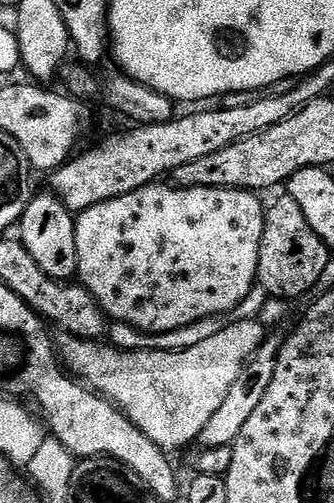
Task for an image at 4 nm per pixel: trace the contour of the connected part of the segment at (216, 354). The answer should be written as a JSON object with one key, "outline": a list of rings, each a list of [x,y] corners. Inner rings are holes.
{"outline":[[[239,318],[225,327],[221,326],[216,334],[210,336],[199,345],[183,347],[180,351],[166,349],[140,349],[138,351],[122,351],[101,340],[70,335],[62,346],[62,357],[67,366],[75,365],[77,374],[88,385],[127,413],[130,420],[136,423],[154,443],[167,451],[196,441],[201,436],[203,427],[216,415],[216,407],[224,403],[228,395],[228,387],[239,375],[244,363],[251,357],[263,342],[263,336],[250,335],[249,318]]]}

